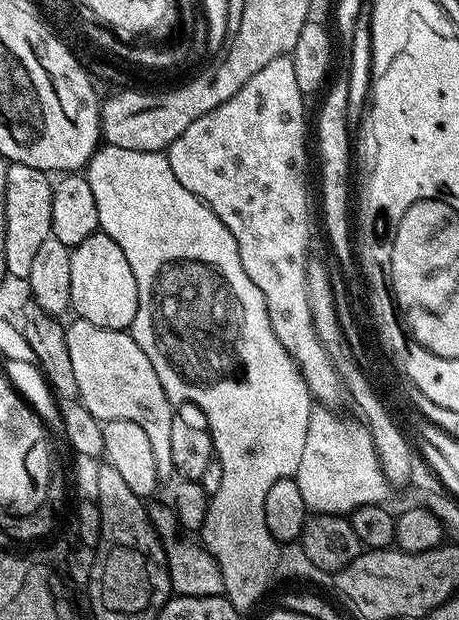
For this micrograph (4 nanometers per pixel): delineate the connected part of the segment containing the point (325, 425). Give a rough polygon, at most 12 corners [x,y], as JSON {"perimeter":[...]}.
{"perimeter":[[313,410],[294,476],[309,512],[384,503],[365,424]]}

